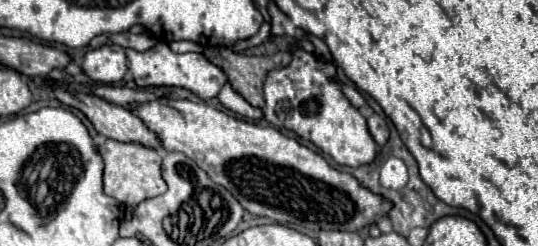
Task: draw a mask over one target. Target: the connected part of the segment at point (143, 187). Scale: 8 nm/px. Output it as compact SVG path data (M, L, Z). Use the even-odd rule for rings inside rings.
M108 139L104 145L98 147L102 159L104 159L104 193L114 197L116 201L136 207L140 201L146 201L148 197L158 197L168 189L162 179L162 155L158 149L144 147L140 143L120 143L114 139Z

